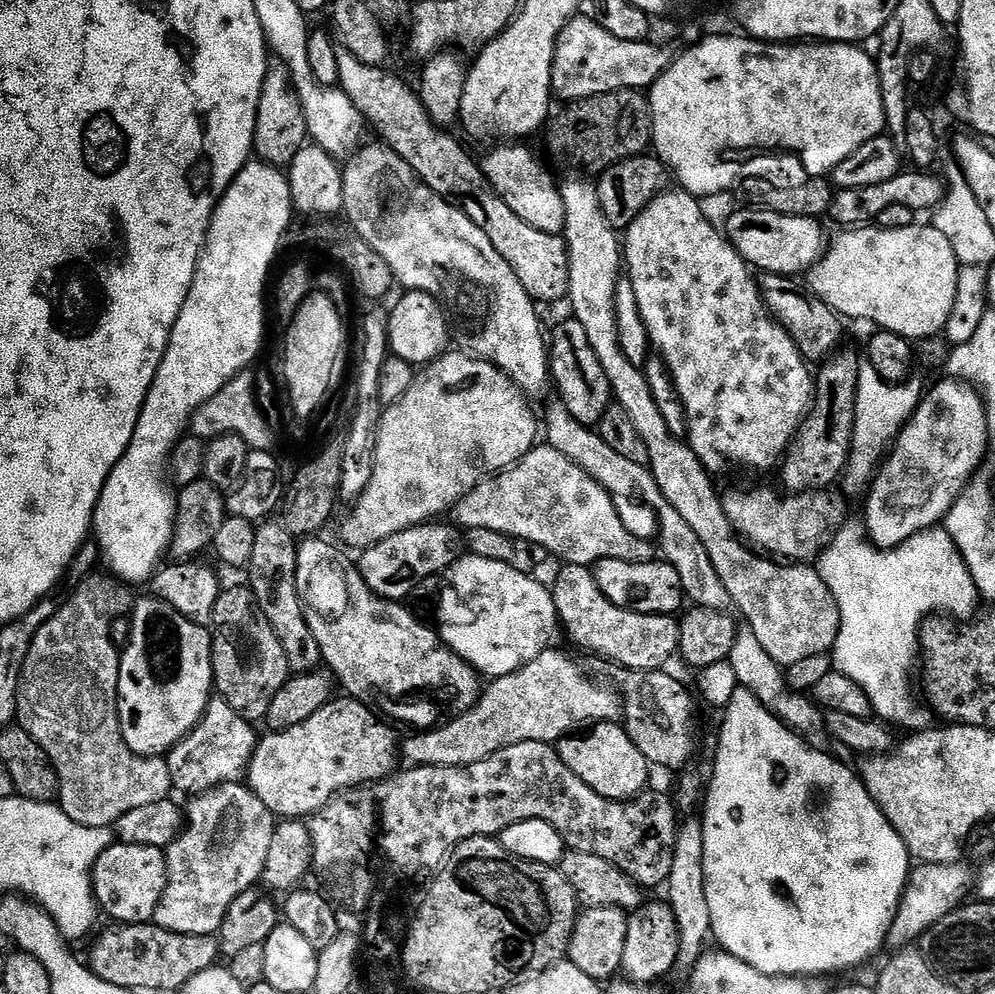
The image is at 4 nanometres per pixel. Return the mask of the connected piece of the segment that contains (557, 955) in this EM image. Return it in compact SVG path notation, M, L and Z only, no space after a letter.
M500 848L498 853L503 857L507 857L507 862L510 862L512 867L518 870L520 874L527 876L532 882L536 883L545 900L547 924L535 936L532 942L526 942L523 945L522 956L526 956L526 960L522 958L520 964L531 973L541 972L554 964L559 964L560 961L567 957L569 944L573 938L574 926L577 924L577 918L580 913L579 894L570 885L566 874L562 873L557 865L532 863L529 859L518 858L516 854L511 854L505 848Z

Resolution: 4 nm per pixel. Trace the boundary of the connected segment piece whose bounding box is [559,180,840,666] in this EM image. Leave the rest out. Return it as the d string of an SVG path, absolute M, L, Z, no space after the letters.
M568 180L559 185L564 203L562 235L568 248L568 303L572 306L573 319L585 327L590 346L594 347L602 368L606 370L607 380L611 382L613 399L626 410L646 443L648 466L656 485L706 546L714 570L722 577L723 583L727 587L728 584L732 588L740 587L760 600L760 608L764 611L760 641L766 654L770 654L775 664L787 666L811 655L827 653L836 642L840 614L834 594L819 571L804 562L777 562L753 550L734 535L723 499L719 494L717 496L710 478L711 473L687 441L679 439L663 418L654 402L647 375L625 356L616 316L616 285L620 282L618 272L622 270L622 250L617 229L608 223L596 187L593 181L588 180Z

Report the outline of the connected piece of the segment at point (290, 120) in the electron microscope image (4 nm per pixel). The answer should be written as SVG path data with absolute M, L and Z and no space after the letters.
M273 63L264 75L262 94L256 111L255 155L265 163L288 166L308 139L308 127L300 105L300 95L292 87L292 73L283 64Z

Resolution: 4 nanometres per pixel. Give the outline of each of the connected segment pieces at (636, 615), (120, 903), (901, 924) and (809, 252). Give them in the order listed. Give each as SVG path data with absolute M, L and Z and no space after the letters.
M595 582L589 583L588 597L584 592L571 592L568 588L555 589L556 615L559 623L568 627L568 632L584 648L609 656L624 668L639 670L663 669L680 646L680 626L677 617L662 612L642 612L628 606L613 604L603 596Z
M114 842L92 868L92 895L99 911L117 925L149 923L157 915L156 907L164 899L167 885L168 861L165 853L154 845Z
M920 862L911 869L908 887L904 889L900 908L896 911L895 918L892 919L891 943L904 946L909 942L916 942L920 935L921 939L933 924L938 923L947 912L951 912L965 899L963 898L964 891L967 888L969 891L970 888L970 872L968 876L965 866L960 863L926 864Z
M744 206L728 220L726 235L747 263L760 272L774 276L799 277L811 270L826 252L824 228L816 218L791 216L768 211L765 207Z

